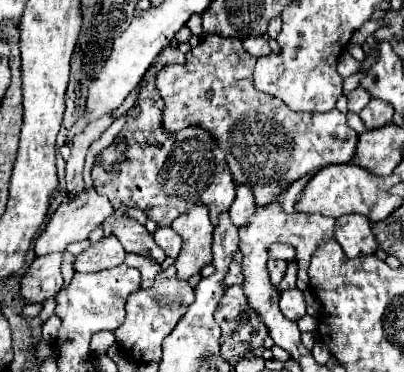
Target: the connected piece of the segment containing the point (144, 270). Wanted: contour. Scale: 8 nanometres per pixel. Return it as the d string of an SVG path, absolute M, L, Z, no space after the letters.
M126 254L124 264L134 266L134 268L138 268L138 270L140 270L140 274L142 274L140 288L150 288L150 286L152 286L152 282L154 282L154 278L156 278L156 274L160 272L160 264L150 262L148 258L138 256L138 254Z

